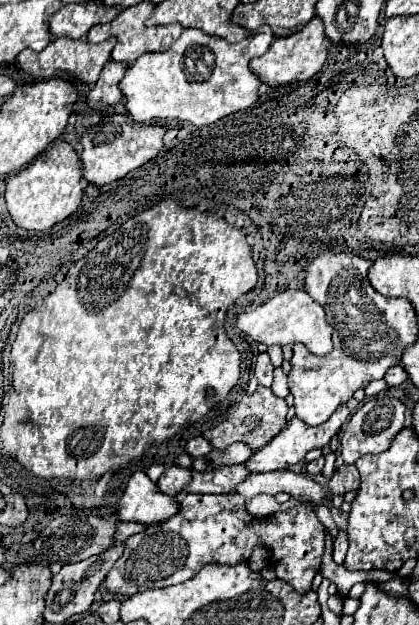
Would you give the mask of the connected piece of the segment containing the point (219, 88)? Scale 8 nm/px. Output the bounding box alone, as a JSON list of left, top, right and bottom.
[119,27,273,127]

